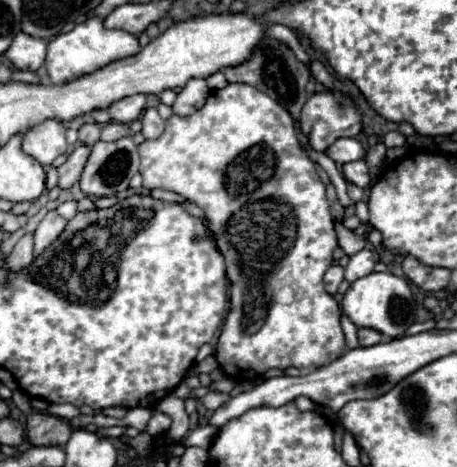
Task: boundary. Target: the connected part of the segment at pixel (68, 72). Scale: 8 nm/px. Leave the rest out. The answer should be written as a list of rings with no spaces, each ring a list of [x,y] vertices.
[[[90,18],[82,24],[78,24],[74,30],[66,34],[58,34],[48,44],[48,56],[46,56],[46,68],[52,84],[64,84],[78,76],[90,74],[98,68],[104,68],[106,64],[128,58],[132,54],[140,52],[138,38],[134,34],[128,34],[126,30],[106,30],[100,18]]]

